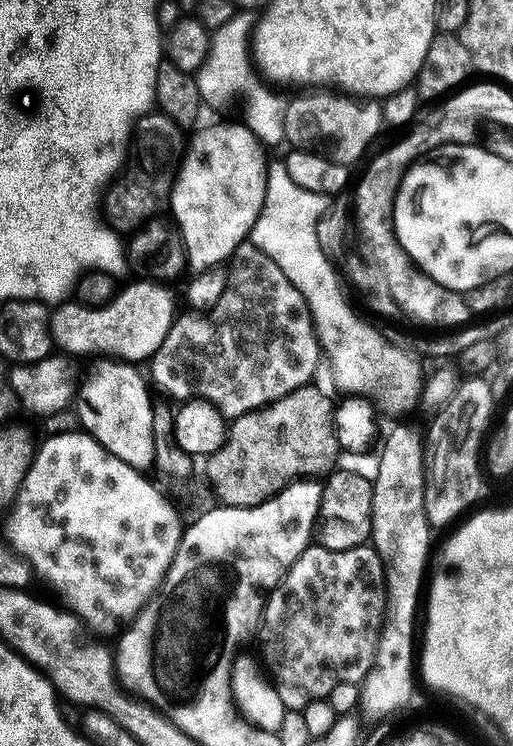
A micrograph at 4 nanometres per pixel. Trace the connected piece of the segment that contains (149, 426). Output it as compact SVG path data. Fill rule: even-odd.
M104 358L93 370L88 382L83 383L82 396L88 403L77 403L74 411L80 417L80 428L98 441L114 458L122 458L131 468L148 470L156 464L154 418L152 412L154 403L144 380L140 377L139 367L115 358Z

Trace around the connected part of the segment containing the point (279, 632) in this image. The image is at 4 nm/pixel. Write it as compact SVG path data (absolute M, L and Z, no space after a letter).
M309 546L288 568L280 583L267 593L258 640L264 643L264 660L268 663L276 696L288 710L303 710L310 702L328 697L338 682L360 684L372 668L376 637L380 631L386 589L384 563L371 546L326 548Z

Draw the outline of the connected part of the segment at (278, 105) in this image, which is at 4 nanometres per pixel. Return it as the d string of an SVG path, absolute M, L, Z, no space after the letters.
M240 10L232 15L230 22L226 22L221 28L211 33L208 41L208 52L200 68L194 75L196 85L200 91L200 99L205 105L212 108L220 108L233 100L240 104L244 111L242 122L260 140L261 144L285 143L284 138L284 109L285 97L275 96L273 89L266 86L265 81L258 75L254 67L254 61L250 55L250 37L254 27L254 16L251 11Z

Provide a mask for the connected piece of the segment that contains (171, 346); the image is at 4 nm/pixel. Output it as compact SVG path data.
M245 242L239 244L232 252L226 264L226 271L228 277L226 278L226 290L222 290L222 298L218 298L218 302L214 302L212 309L206 313L197 314L188 310L185 311L185 316L177 315L173 319L172 328L168 331L168 337L162 342L162 346L158 346L158 350L152 356L150 367L152 367L153 374L164 383L166 391L177 392L180 398L187 397L189 394L197 394L199 397L211 400L224 413L225 417L235 418L252 412L256 408L262 408L265 404L272 404L278 398L282 398L309 383L313 379L312 375L315 374L316 367L322 364L322 353L320 341L316 338L316 327L312 325L312 315L302 298L302 294L290 282L290 278L286 278L286 274L282 274L278 262L274 262L274 258L267 256L257 244Z

